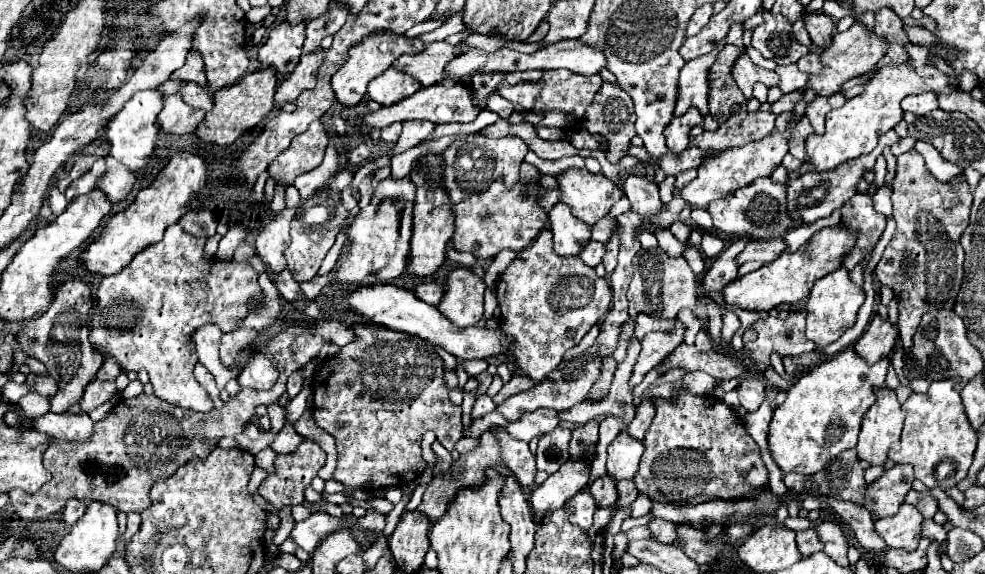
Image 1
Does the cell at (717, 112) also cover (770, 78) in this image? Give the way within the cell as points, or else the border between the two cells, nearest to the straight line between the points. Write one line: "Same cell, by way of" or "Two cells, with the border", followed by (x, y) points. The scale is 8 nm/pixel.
Two cells, with the border (745, 51), (735, 59), (735, 62), (732, 62), (731, 75), (740, 92), (743, 92), (746, 100)

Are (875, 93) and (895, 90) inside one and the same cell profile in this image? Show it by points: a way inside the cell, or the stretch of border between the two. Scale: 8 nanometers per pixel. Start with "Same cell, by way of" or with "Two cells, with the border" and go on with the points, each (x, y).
Same cell, by way of (883, 87)

